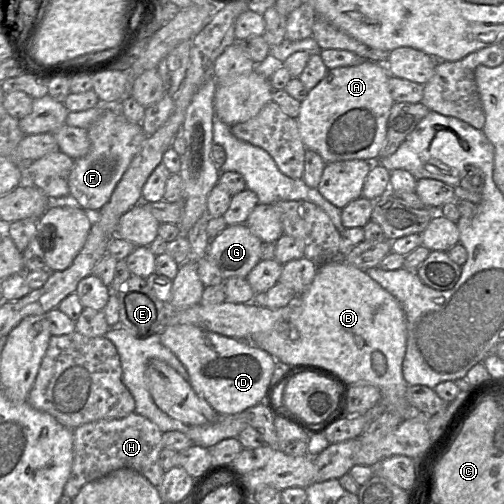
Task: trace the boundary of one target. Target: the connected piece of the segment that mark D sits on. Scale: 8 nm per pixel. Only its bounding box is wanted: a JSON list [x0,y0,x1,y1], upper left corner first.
[160,324,276,415]

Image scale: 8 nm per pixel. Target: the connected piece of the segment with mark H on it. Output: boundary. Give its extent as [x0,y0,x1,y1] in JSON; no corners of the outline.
[63,412,166,499]

